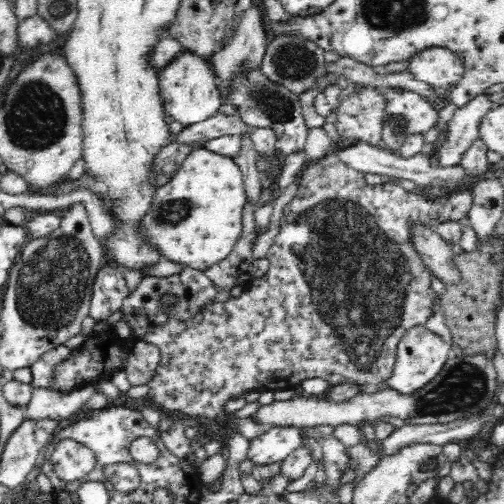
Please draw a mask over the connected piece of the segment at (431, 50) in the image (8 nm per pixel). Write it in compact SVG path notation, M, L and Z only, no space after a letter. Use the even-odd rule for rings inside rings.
M431 45L407 58L406 72L431 88L448 88L465 77L465 69L458 54L441 45Z

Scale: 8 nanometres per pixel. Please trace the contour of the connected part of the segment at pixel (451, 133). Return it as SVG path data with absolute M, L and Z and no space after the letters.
M483 94L454 110L452 118L446 124L446 135L440 140L435 152L438 166L456 166L466 160L466 152L475 140L481 138L480 124L492 108L494 105Z

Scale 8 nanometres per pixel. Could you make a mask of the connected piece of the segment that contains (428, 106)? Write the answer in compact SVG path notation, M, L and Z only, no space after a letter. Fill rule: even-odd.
M381 89L388 99L384 116L383 142L394 151L408 135L424 135L440 118L432 102L413 91Z

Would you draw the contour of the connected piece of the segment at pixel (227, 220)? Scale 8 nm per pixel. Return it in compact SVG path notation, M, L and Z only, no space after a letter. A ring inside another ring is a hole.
M206 147L194 149L173 179L158 191L156 208L146 225L170 261L205 271L228 256L244 227L247 197L241 167L232 157Z

